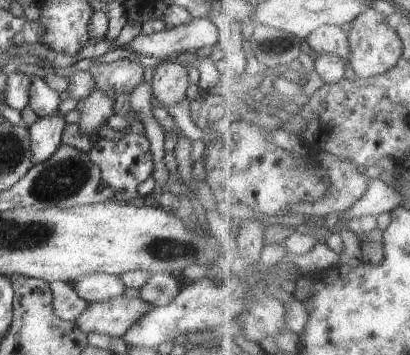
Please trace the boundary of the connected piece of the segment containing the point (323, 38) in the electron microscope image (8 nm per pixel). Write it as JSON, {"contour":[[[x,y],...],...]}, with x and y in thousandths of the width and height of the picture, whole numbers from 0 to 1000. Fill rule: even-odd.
{"contour":[[[793,70],[768,82],[749,110],[744,127],[754,138],[783,152],[824,152],[841,161],[851,177],[856,158],[856,121],[851,93],[844,93],[832,73]]]}

